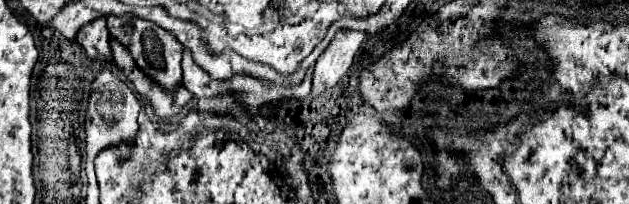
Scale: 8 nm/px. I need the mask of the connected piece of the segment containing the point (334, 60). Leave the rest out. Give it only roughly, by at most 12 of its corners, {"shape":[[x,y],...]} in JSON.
{"shape":[[338,31],[316,61],[312,97],[348,73],[366,35]]}

